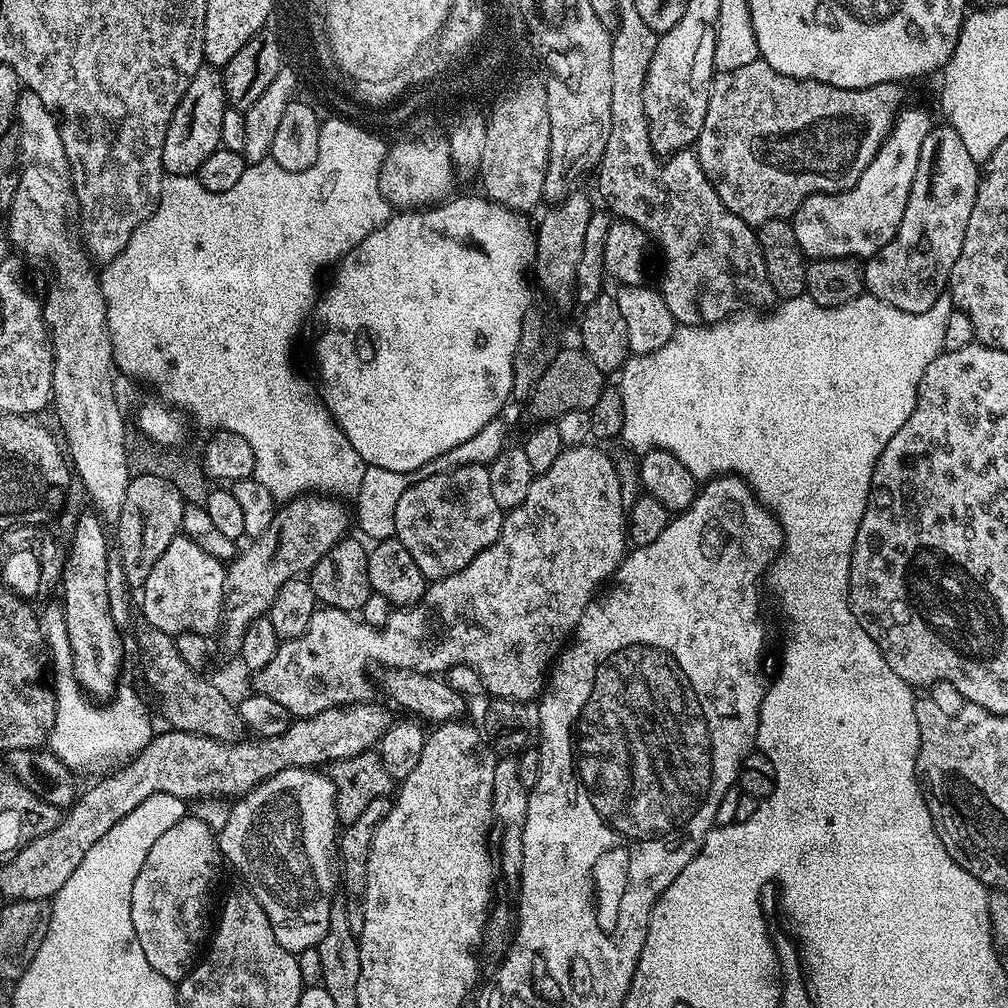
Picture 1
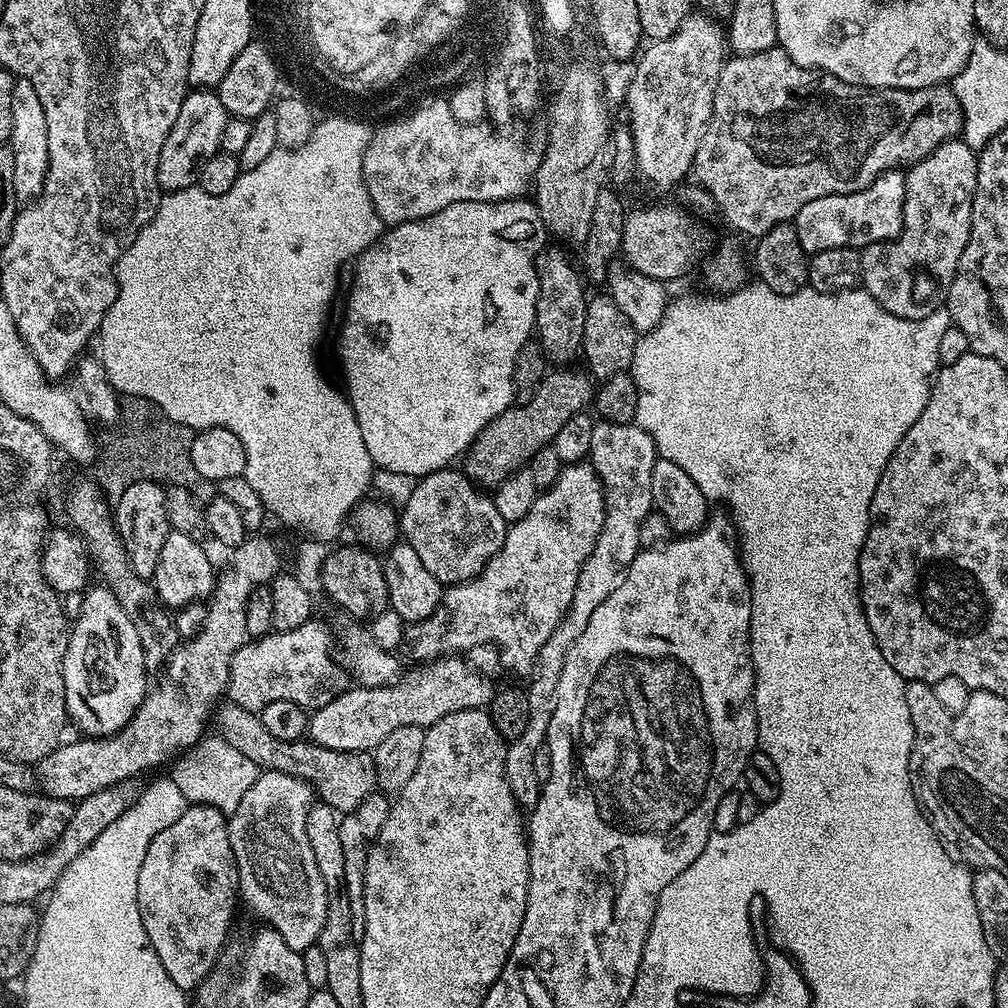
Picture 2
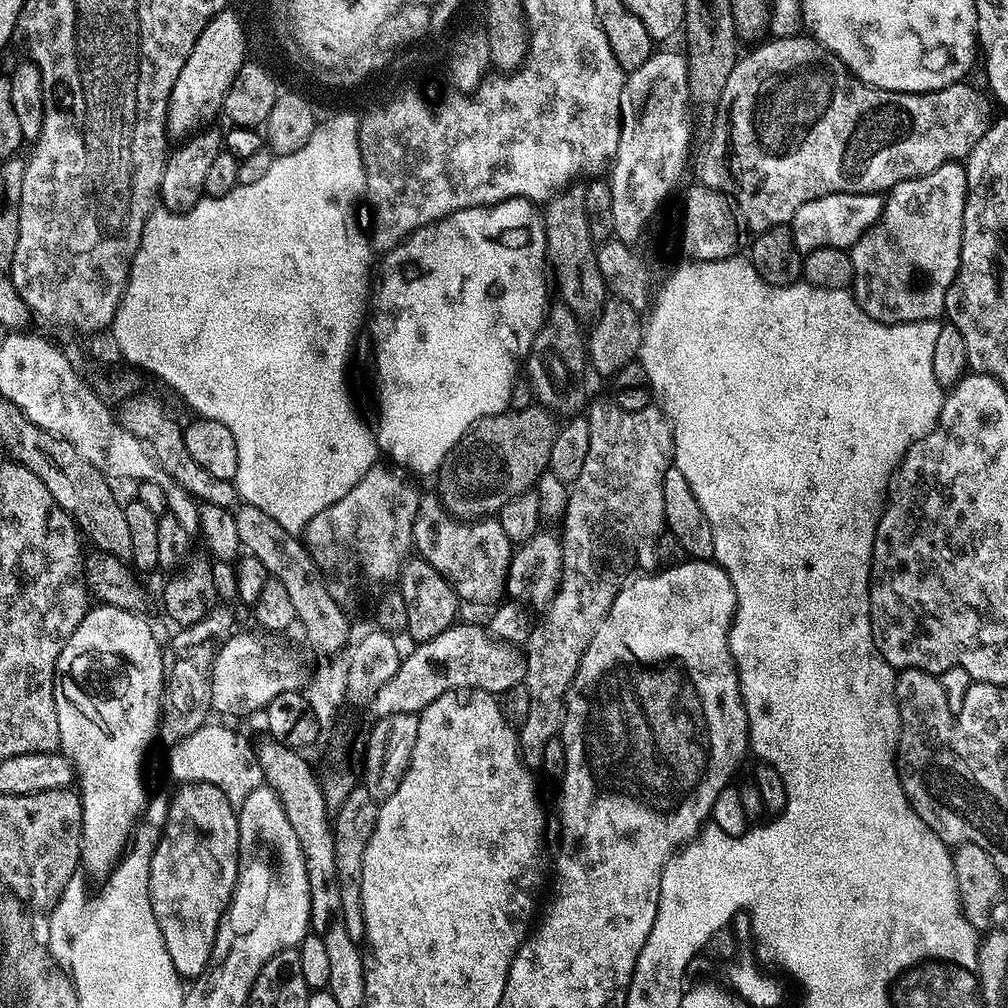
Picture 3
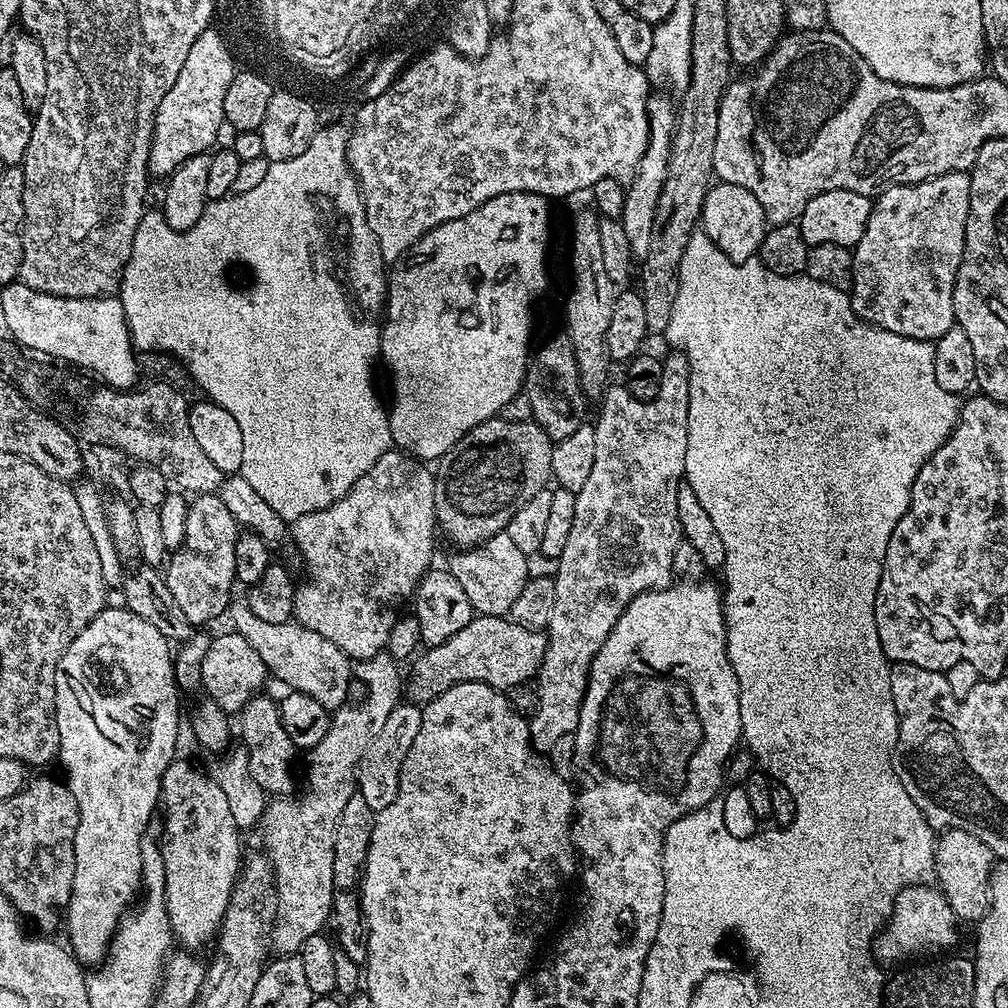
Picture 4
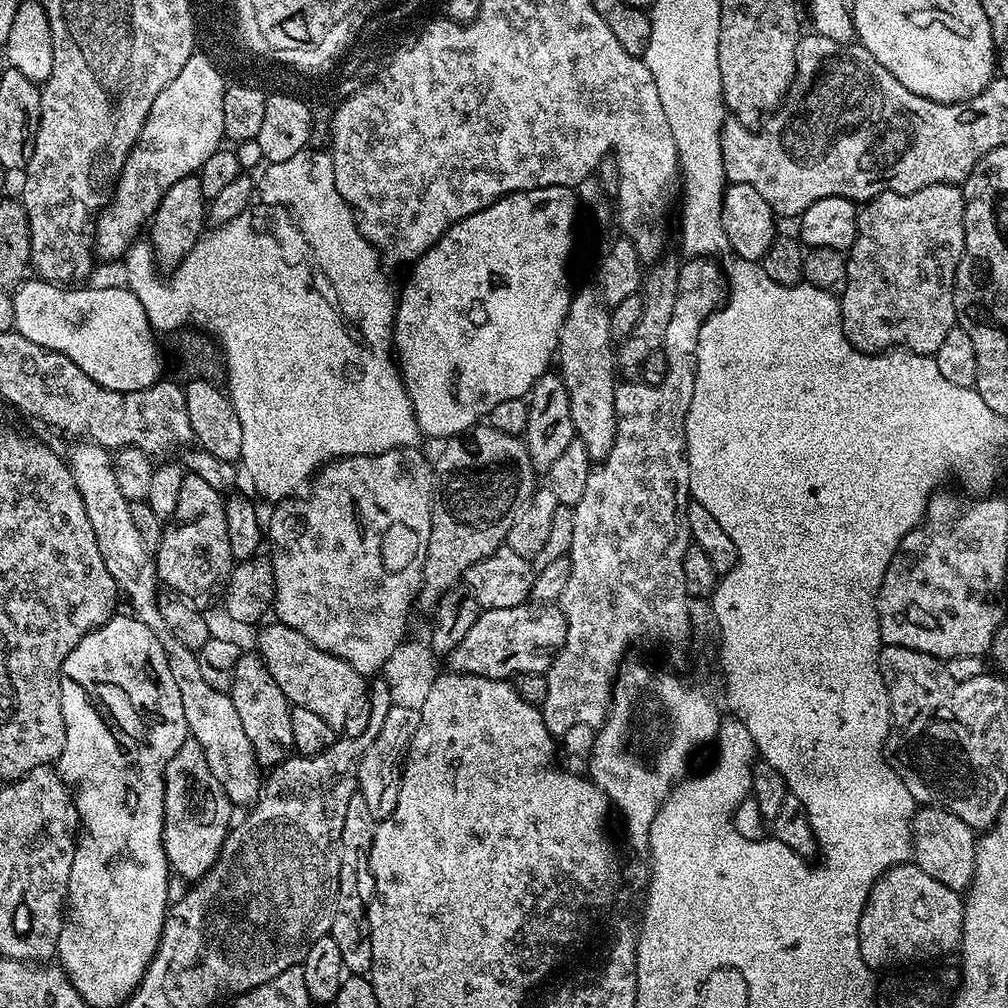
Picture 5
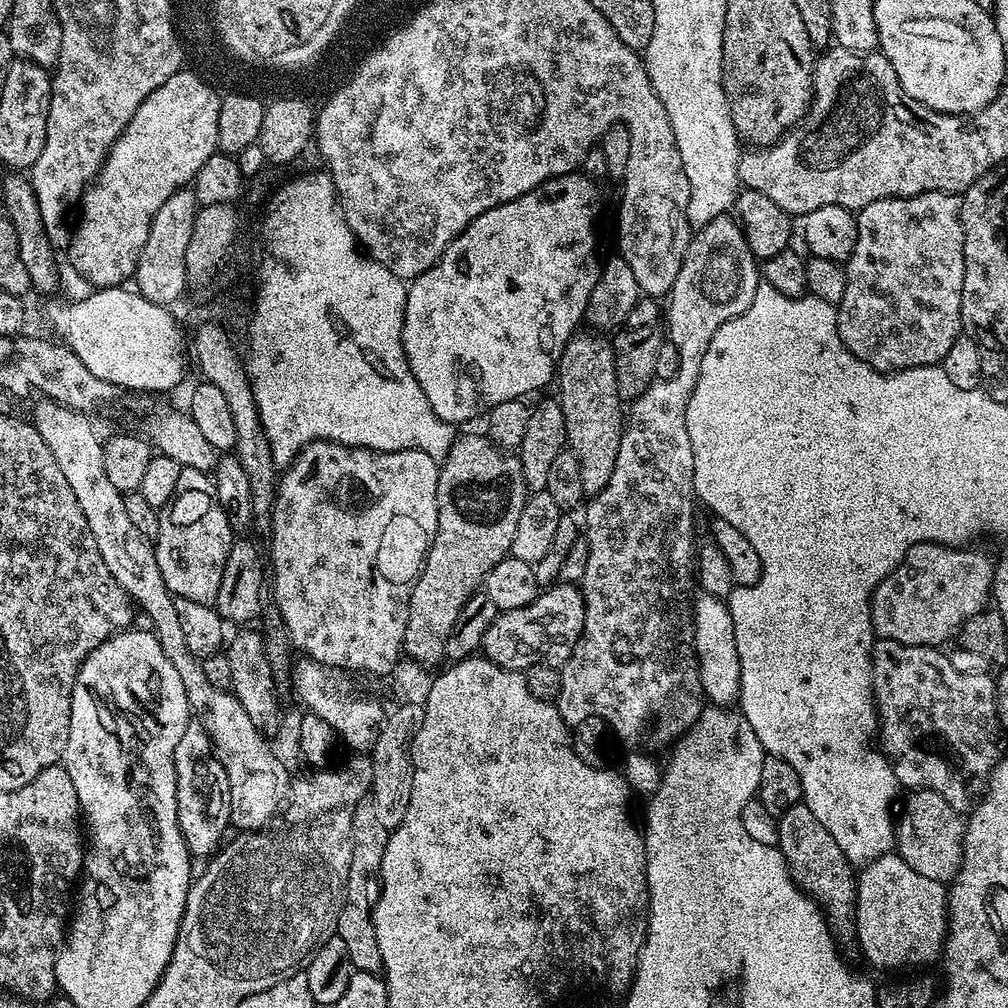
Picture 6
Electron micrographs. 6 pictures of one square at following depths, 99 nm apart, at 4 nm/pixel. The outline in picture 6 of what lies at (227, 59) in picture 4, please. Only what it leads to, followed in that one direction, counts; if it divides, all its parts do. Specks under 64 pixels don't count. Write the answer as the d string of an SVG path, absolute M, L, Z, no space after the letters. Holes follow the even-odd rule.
M181 70L166 78L166 82L162 82L162 86L151 92L142 106L138 106L134 118L130 118L124 133L114 142L100 172L78 205L80 221L71 229L66 255L72 259L73 270L82 279L89 280L93 289L123 285L127 281L124 279L135 273L136 263L140 260L154 222L154 214L158 214L162 202L166 202L166 198L179 188L189 187L195 181L198 170L206 166L206 158L217 155L220 96L199 71L191 71Z

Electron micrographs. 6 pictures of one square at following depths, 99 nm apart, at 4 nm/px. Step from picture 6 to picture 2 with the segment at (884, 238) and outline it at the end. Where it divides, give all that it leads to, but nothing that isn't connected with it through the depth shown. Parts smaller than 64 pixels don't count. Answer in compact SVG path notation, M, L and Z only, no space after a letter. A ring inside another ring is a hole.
M962 138L955 140L947 140L942 142L935 148L930 155L922 158L918 163L911 165L907 169L904 177L904 185L906 186L906 194L904 195L904 229L900 231L900 235L895 240L886 240L883 244L868 244L860 252L860 261L862 262L862 274L860 275L862 287L865 292L870 293L878 302L878 306L882 306L890 314L894 314L898 318L906 318L907 320L917 320L918 318L926 318L926 314L934 314L934 310L938 310L948 299L948 287L956 273L958 262L962 258L962 250L966 250L966 242L970 238L970 226L972 225L972 200L976 197L976 179L978 178L978 152L977 149L970 147Z

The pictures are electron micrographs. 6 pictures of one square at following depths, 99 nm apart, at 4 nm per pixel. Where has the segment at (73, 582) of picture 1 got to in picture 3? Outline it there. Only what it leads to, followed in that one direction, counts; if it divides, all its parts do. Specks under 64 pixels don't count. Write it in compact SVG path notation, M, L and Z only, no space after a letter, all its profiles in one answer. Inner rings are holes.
M101 603L99 606L89 607L88 613L82 618L78 630L70 634L70 642L62 646L62 654L58 654L56 671L60 677L58 680L58 692L63 702L57 703L58 710L58 734L60 735L59 751L72 761L78 773L78 791L82 802L82 822L84 830L82 833L82 860L85 865L90 864L94 868L109 869L125 849L133 829L132 822L145 811L146 795L144 796L144 780L140 777L140 771L144 768L144 755L148 747L158 734L158 723L160 720L160 698L164 692L164 654L161 641L156 641L152 628L136 612L128 612L125 608L116 608L113 604Z

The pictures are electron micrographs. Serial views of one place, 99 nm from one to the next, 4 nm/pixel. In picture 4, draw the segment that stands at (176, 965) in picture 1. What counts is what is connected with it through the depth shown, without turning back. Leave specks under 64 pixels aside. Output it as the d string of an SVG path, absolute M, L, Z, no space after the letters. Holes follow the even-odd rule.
M173 759L160 779L166 870L164 905L175 943L186 950L200 950L196 948L211 945L219 933L232 900L232 889L237 887L242 872L242 832L235 824L222 786L207 771L199 772L194 765L180 759Z

